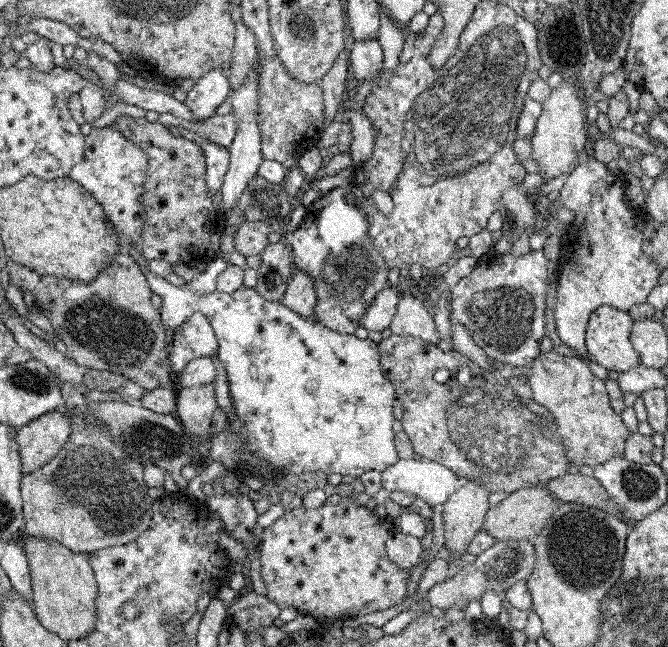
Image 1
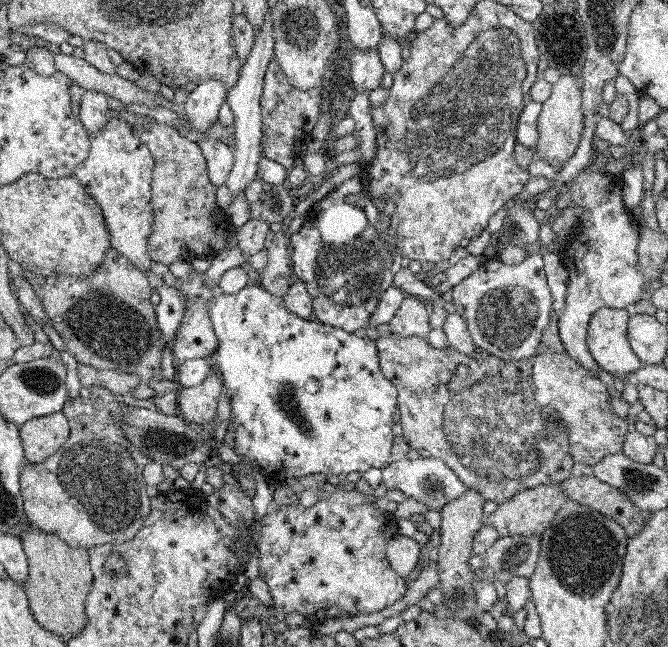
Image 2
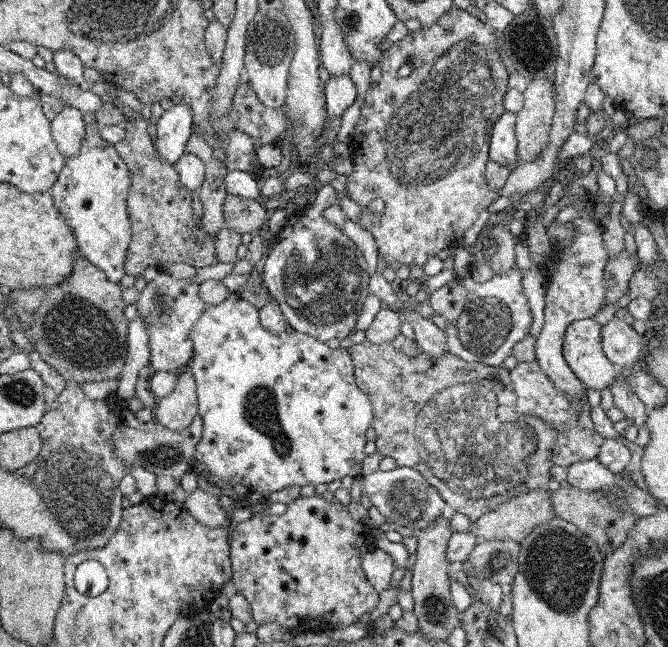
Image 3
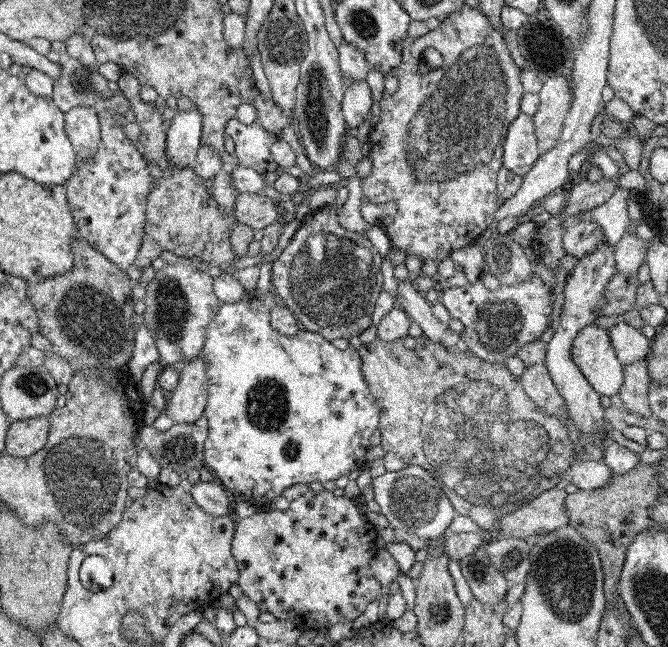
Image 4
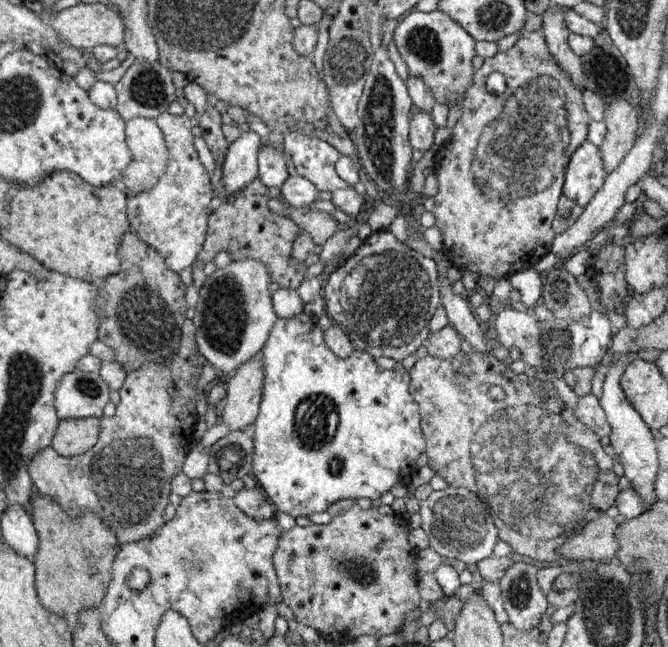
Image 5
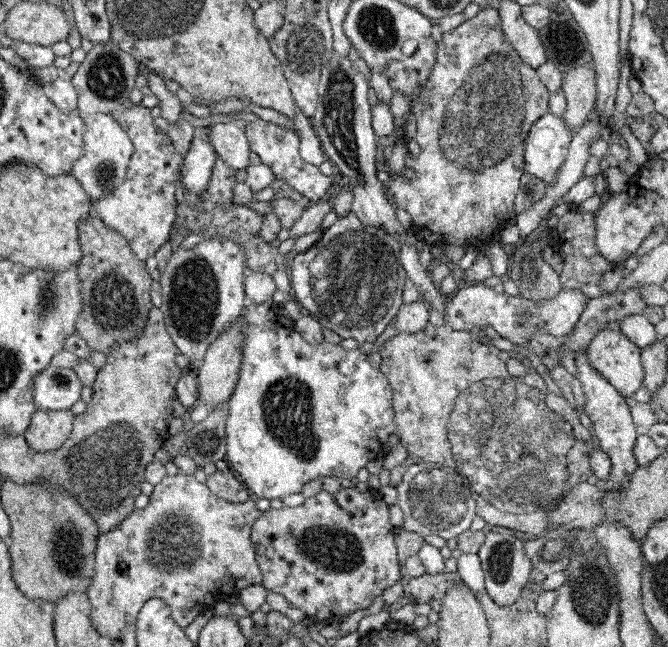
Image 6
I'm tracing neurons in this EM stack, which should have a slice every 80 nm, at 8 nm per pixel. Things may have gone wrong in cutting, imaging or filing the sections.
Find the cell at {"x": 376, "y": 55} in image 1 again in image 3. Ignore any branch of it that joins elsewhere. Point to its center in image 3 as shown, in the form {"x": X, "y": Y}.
{"x": 341, "y": 93}

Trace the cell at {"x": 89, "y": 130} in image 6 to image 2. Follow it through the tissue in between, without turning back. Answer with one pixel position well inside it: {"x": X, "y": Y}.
{"x": 95, "y": 113}

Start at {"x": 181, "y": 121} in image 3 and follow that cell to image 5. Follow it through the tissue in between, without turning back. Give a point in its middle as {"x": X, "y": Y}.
{"x": 241, "y": 167}

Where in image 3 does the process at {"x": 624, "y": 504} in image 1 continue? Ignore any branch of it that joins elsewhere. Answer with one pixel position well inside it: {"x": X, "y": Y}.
{"x": 590, "y": 475}

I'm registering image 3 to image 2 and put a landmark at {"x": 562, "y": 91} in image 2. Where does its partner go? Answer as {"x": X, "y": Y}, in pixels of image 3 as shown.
{"x": 535, "y": 101}

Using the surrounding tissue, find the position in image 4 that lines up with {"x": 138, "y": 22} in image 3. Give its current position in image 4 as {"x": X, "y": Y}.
{"x": 155, "y": 17}

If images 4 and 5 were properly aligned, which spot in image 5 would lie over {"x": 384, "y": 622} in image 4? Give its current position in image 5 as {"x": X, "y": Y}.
{"x": 424, "y": 642}

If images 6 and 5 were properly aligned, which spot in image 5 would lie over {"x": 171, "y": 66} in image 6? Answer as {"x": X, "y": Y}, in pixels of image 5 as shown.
{"x": 213, "y": 77}

